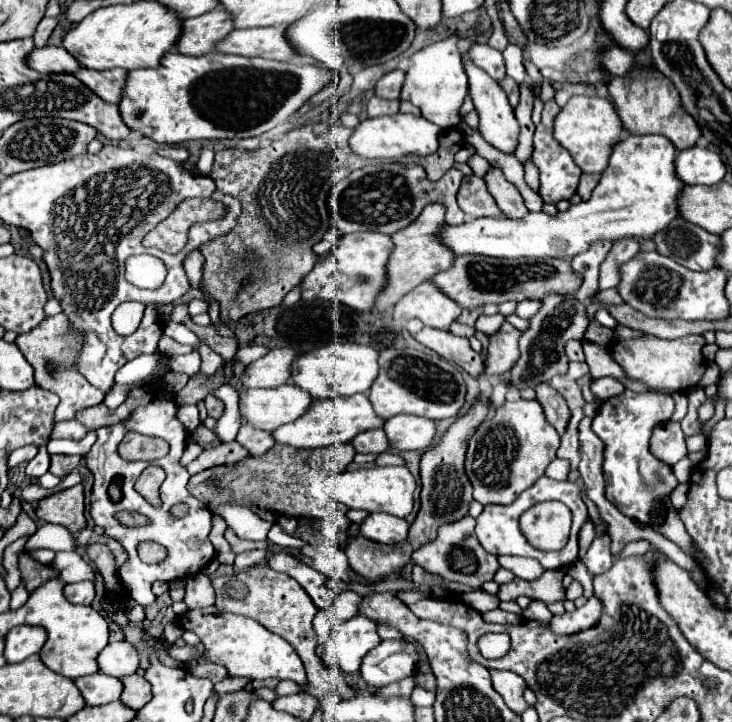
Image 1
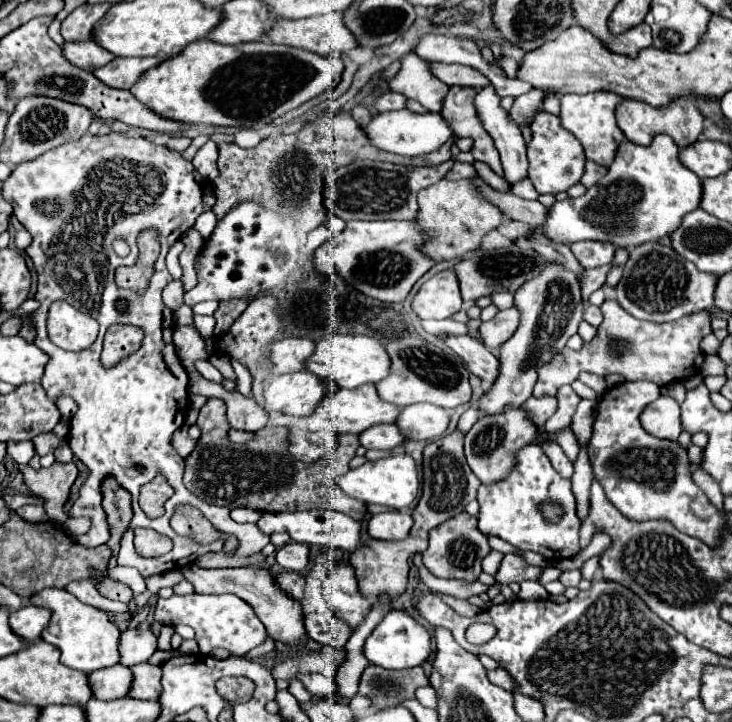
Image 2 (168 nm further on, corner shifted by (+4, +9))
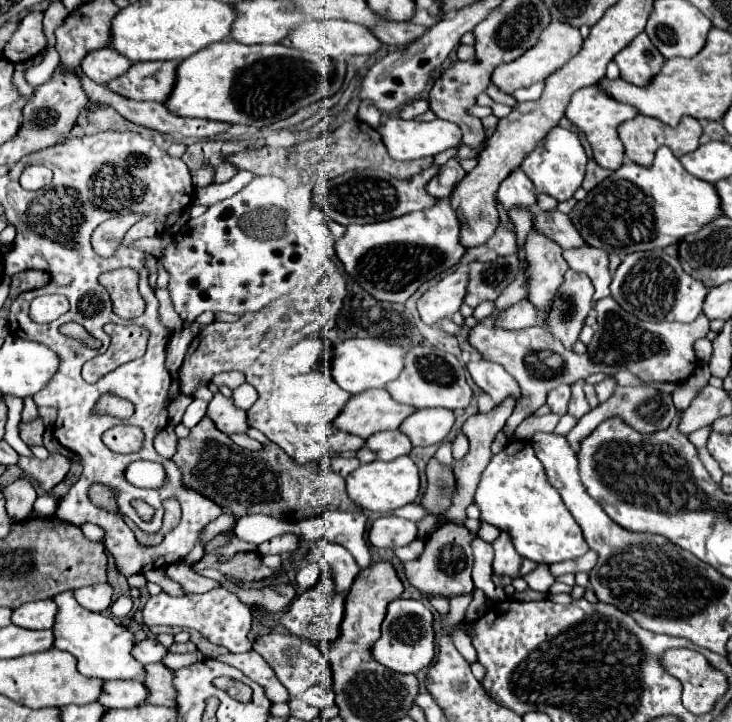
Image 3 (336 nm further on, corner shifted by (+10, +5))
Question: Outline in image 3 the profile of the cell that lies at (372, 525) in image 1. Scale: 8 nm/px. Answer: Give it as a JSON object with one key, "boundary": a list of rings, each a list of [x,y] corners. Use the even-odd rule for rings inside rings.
{"boundary":[[[384,515],[378,517],[368,533],[368,539],[374,547],[404,547],[412,543],[418,535],[416,523],[396,517],[396,515]]]}

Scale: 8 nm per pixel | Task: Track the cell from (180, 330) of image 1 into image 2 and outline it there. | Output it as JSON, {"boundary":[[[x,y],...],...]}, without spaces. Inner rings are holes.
{"boundary":[[[209,360],[197,361],[195,366],[202,376],[210,381],[221,384],[224,380],[221,373],[209,362]]]}

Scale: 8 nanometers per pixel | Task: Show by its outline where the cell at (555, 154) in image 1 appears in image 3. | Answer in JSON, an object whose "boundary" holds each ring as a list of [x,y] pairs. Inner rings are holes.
{"boundary":[[[554,127],[548,133],[548,137],[526,157],[526,161],[522,163],[522,171],[534,183],[536,193],[548,193],[558,201],[568,201],[568,199],[572,199],[574,191],[580,189],[580,185],[584,181],[586,163],[588,163],[588,157],[584,153],[584,147],[580,143],[578,135],[568,129]]]}

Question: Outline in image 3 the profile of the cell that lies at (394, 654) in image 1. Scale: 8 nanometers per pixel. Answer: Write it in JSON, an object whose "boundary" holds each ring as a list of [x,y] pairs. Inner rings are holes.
{"boundary":[[[394,599],[382,621],[382,637],[372,647],[372,655],[396,673],[418,673],[434,659],[434,613],[418,599]]]}

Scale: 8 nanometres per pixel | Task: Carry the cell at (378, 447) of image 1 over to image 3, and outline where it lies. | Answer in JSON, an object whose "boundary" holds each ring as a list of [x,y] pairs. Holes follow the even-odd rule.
{"boundary":[[[402,431],[374,433],[372,437],[366,439],[366,447],[370,447],[380,461],[392,461],[412,451],[412,443]]]}

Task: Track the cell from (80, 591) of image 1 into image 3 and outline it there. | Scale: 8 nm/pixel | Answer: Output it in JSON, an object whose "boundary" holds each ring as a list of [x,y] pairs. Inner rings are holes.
{"boundary":[[[110,583],[76,589],[78,603],[82,607],[86,607],[88,611],[94,611],[94,613],[106,611],[110,607],[110,603],[112,603],[112,595],[114,595],[114,587]]]}

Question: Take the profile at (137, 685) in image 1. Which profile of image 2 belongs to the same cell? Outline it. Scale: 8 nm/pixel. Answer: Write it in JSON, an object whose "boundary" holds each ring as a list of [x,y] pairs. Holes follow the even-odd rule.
{"boundary":[[[138,663],[130,667],[134,681],[130,687],[130,697],[134,699],[158,699],[160,695],[160,675],[162,669],[158,665],[148,665],[148,663]]]}

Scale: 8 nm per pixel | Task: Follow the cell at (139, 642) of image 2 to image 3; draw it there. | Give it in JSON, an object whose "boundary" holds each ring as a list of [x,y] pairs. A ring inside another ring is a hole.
{"boundary":[[[156,637],[144,639],[144,641],[136,643],[134,649],[132,649],[132,655],[134,655],[140,663],[144,663],[144,665],[148,665],[148,663],[158,663],[166,653],[168,653],[168,649],[166,649],[162,643],[158,643]]]}

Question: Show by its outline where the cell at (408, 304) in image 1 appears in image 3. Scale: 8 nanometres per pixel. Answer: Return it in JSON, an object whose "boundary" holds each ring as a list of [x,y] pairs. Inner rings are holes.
{"boundary":[[[456,269],[454,273],[442,277],[436,285],[432,285],[418,299],[418,313],[422,321],[428,325],[434,325],[436,321],[456,313],[464,303],[466,285],[468,285],[466,269]]]}

